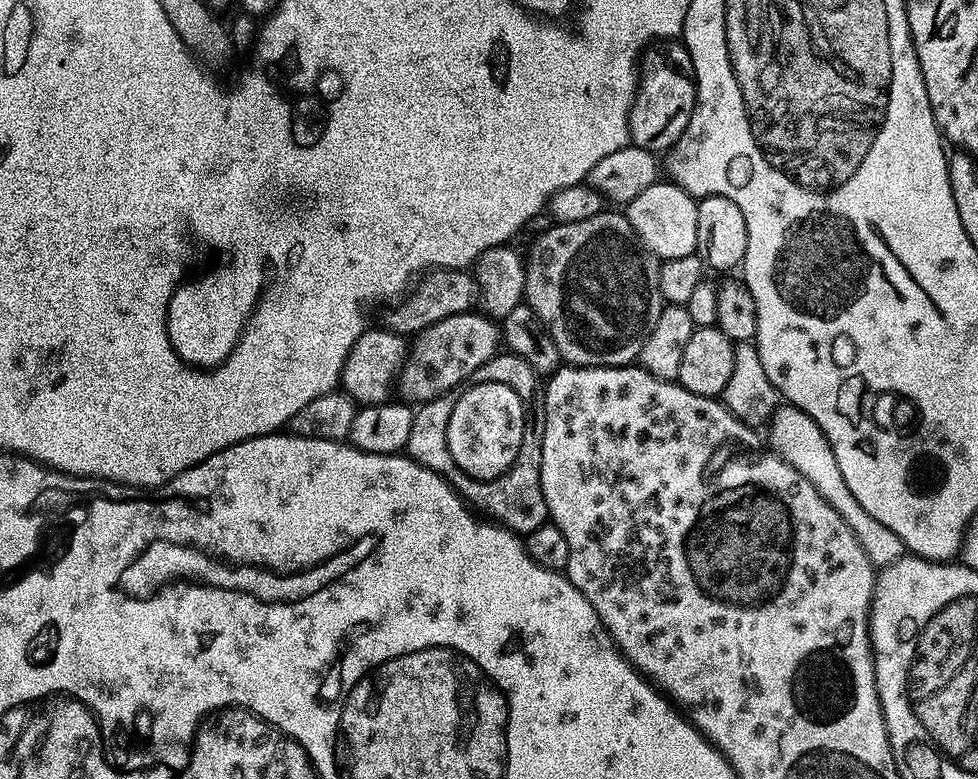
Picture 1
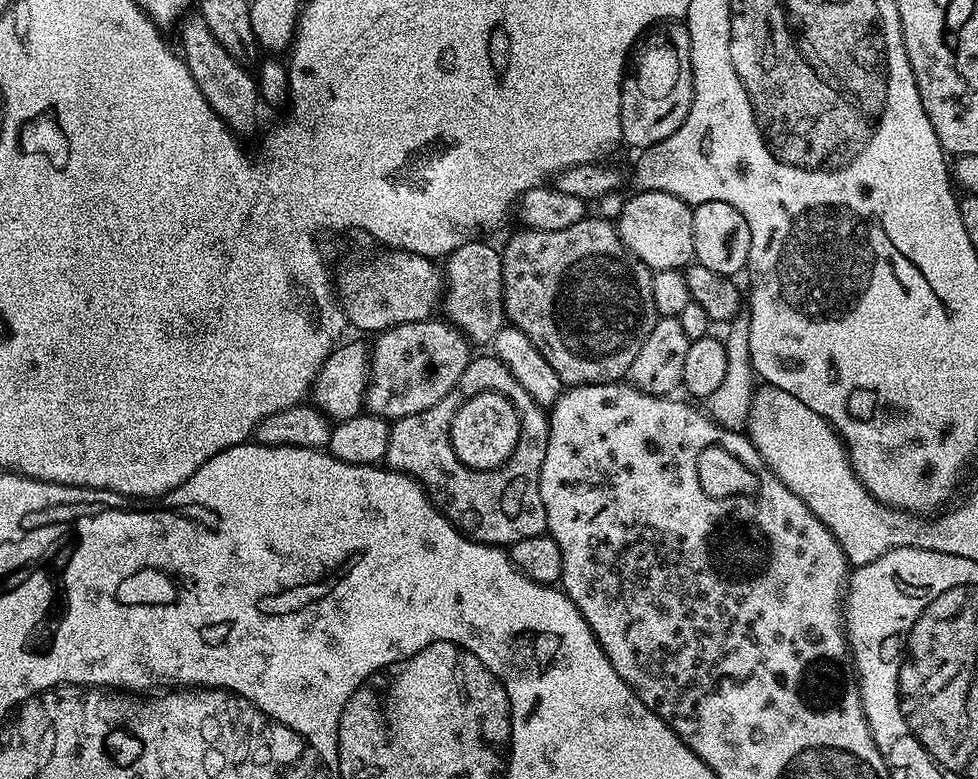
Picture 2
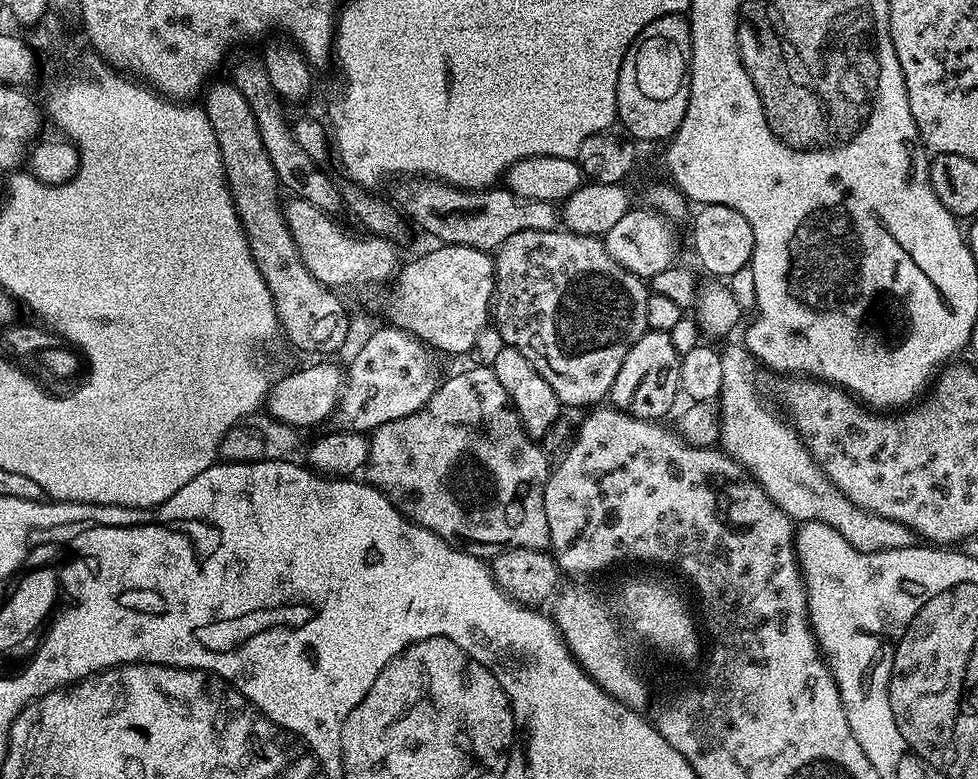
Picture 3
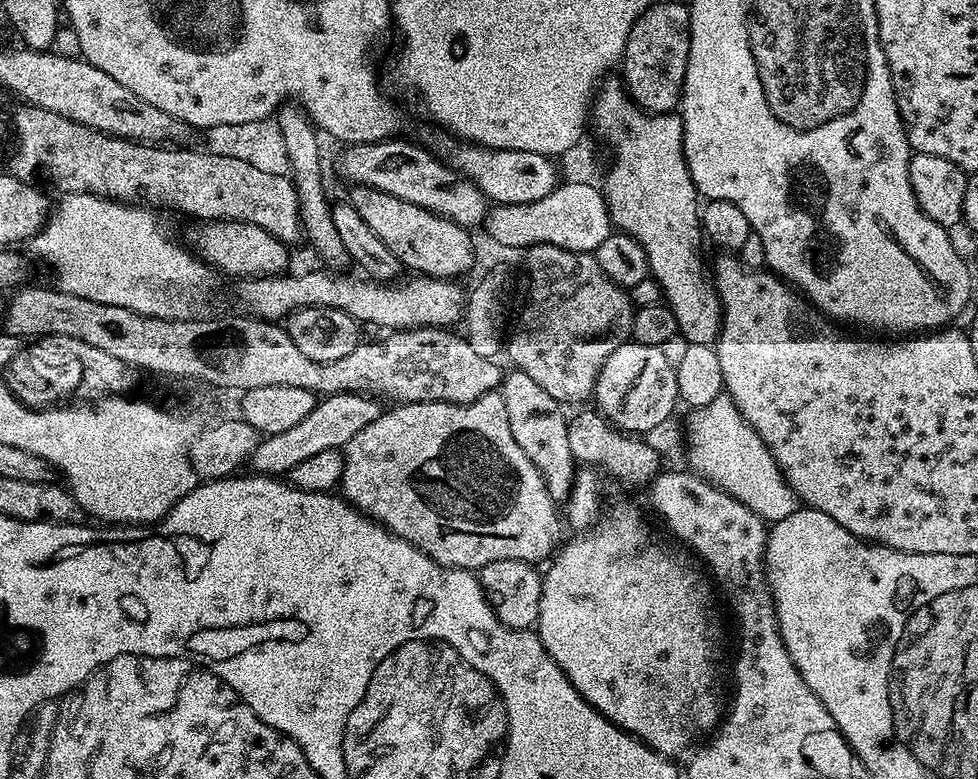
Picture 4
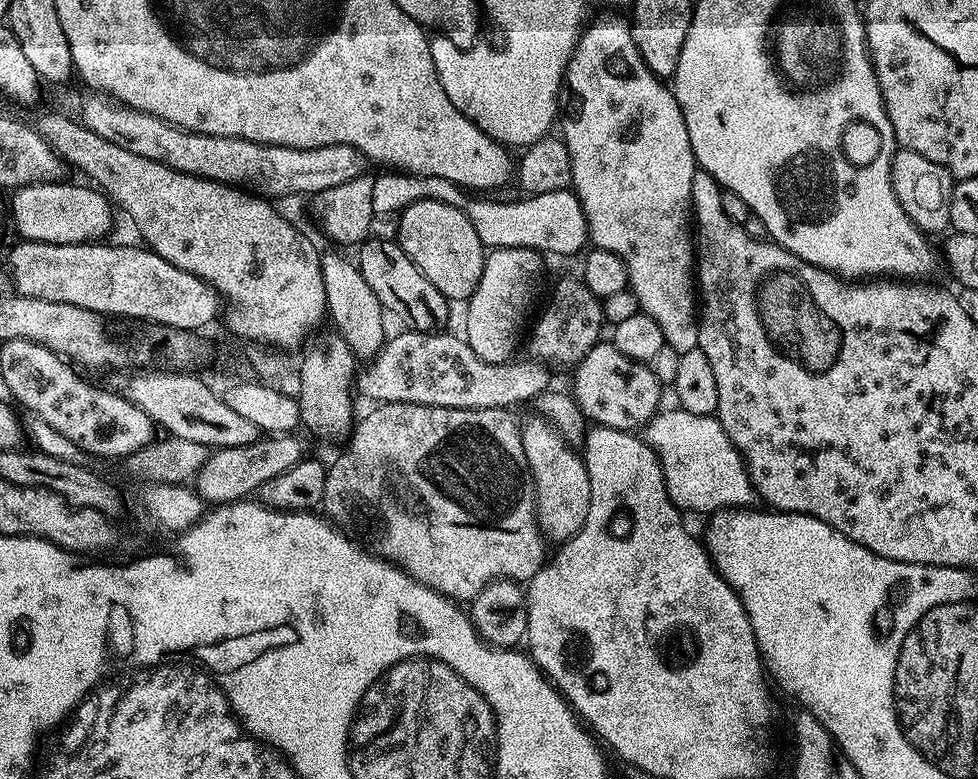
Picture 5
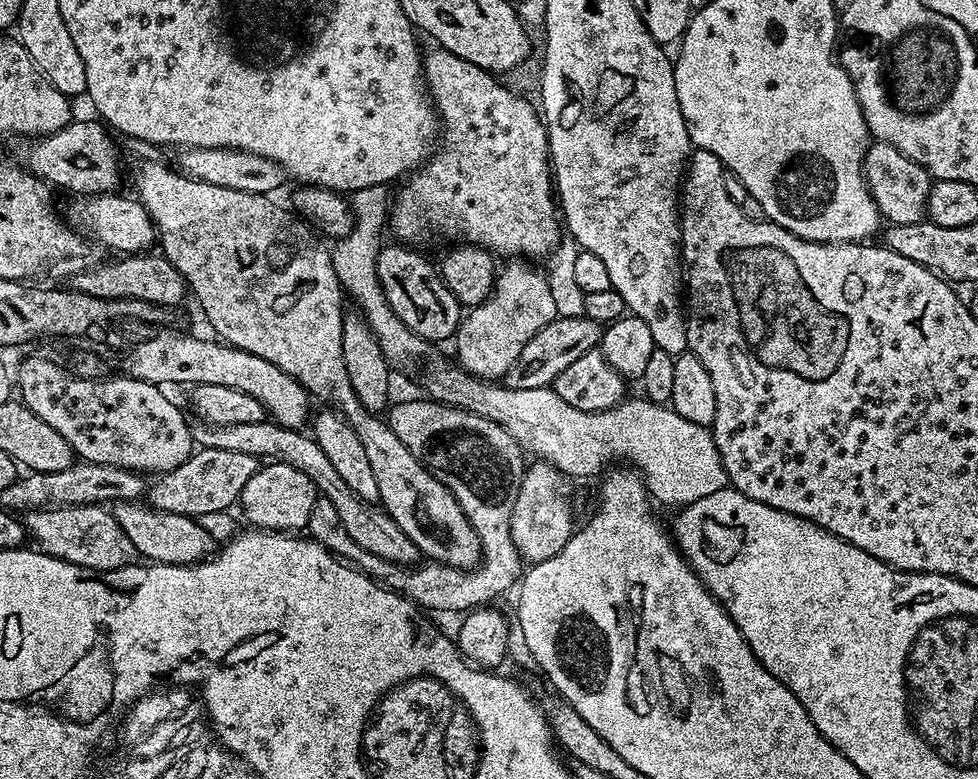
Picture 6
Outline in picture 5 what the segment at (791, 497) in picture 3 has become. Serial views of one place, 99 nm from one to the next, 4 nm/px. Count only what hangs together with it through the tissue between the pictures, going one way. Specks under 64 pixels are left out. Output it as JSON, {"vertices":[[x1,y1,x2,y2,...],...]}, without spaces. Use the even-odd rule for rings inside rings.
{"vertices":[[672,406,669,412,657,412,644,425,642,435,660,459,668,497,677,508,711,514,717,510,748,508,751,500,757,499,744,459,715,415,690,414,684,408]]}

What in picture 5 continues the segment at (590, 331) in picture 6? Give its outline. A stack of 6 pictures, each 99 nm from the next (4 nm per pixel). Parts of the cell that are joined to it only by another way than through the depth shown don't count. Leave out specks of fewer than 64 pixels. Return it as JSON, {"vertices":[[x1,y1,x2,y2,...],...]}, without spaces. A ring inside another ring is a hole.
{"vertices":[[403,330,397,336,389,335,383,346,375,356,367,361,368,368,361,367,354,380,354,388,366,399,376,404,389,404,390,402,406,402,407,404,421,404,422,406,438,406,439,408,457,408,466,410,482,410,483,408,515,409,515,404,524,404,527,400,535,401,538,396,549,391,549,369,538,359,527,358,519,360,513,358,503,364,486,362,474,354,463,335,451,336,446,330,418,332]]}

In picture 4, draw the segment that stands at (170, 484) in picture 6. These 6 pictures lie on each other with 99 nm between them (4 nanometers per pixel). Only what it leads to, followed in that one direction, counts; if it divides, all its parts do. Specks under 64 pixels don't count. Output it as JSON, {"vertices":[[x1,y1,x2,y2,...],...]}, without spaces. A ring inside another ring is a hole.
{"vertices":[[339,392,333,396,325,396,298,422,298,426,290,426,290,430,282,430,282,434,264,436,260,444,254,450,250,461,250,468,253,473,262,476,283,477,298,462,306,462,306,458,314,458,321,450,343,449,344,445,378,418,382,411,382,404,379,399,359,392]]}

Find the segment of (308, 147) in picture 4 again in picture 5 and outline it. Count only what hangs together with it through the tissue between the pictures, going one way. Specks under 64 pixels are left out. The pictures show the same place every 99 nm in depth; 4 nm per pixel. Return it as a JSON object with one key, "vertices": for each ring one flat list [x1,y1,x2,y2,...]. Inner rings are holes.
{"vertices":[[325,251,321,255,322,283,325,287,325,306,327,308,327,319,333,320,335,331,350,346,350,350,357,358,371,358,383,346,386,339,384,332,384,317,386,311,380,304,378,296,370,290,366,284,363,274,357,265,339,256,336,252]]}

